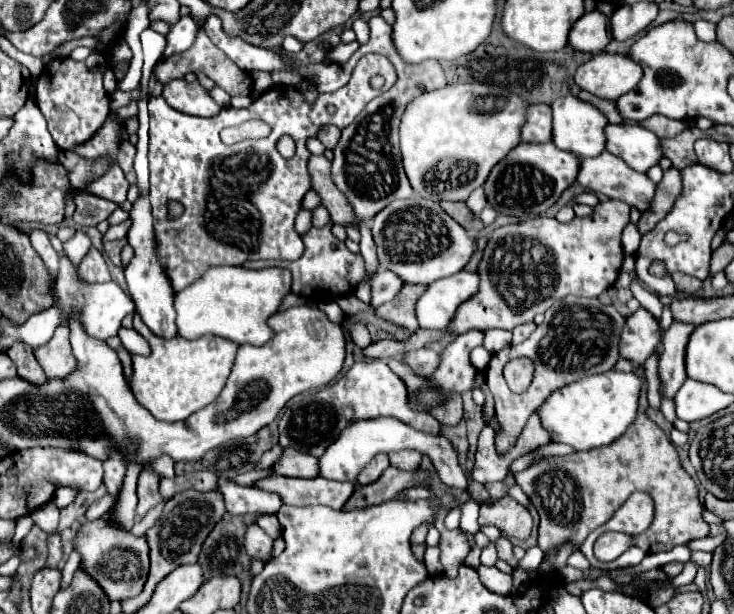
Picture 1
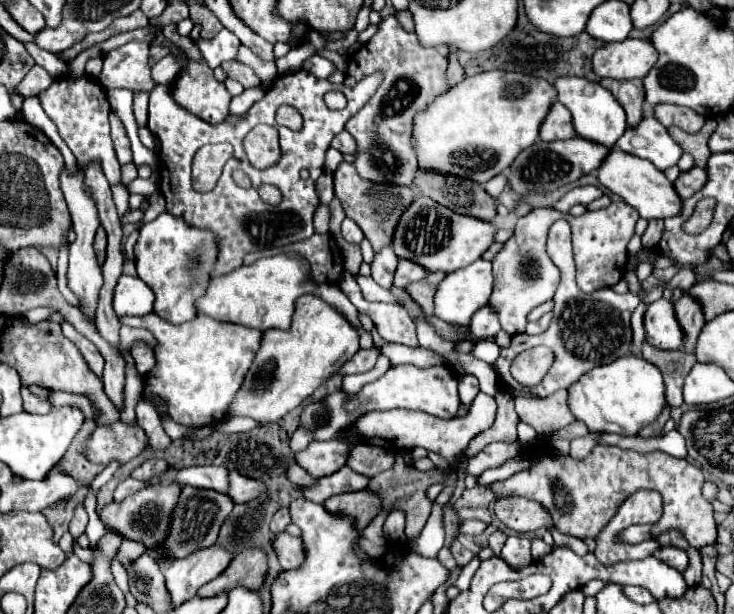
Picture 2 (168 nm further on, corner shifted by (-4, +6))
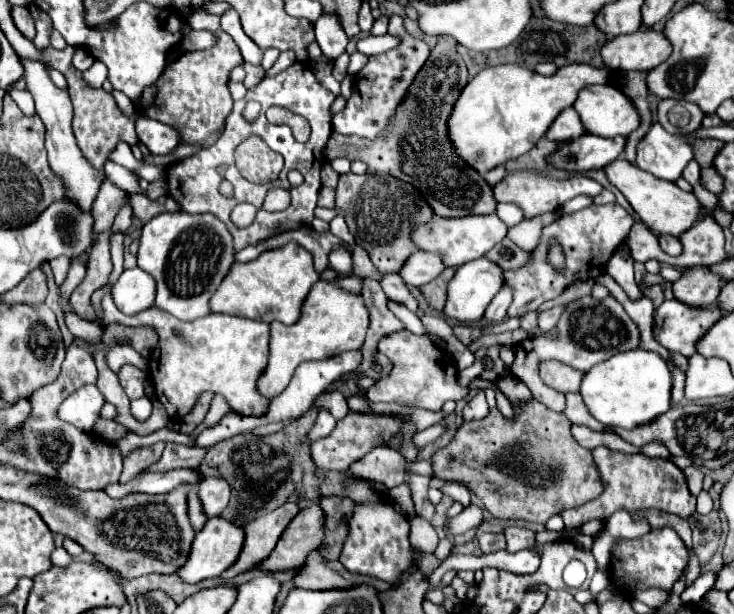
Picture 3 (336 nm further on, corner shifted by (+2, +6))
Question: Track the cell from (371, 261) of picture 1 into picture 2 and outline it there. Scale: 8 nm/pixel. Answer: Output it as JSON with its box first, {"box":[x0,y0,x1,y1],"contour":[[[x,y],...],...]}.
{"box":[372,246,398,288],"contour":[[[386,246],[386,248],[382,248],[382,252],[378,252],[374,256],[374,262],[372,262],[372,278],[382,288],[392,288],[396,266],[398,266],[398,256],[394,254],[394,250],[390,246]]]}

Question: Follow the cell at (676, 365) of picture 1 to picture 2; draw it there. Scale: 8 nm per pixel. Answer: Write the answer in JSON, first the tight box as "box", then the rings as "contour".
{"box":[674,292,706,352],"contour":[[[684,292],[676,300],[674,308],[676,308],[678,322],[682,324],[682,328],[686,332],[686,352],[692,352],[694,344],[696,344],[696,338],[698,338],[702,326],[706,324],[704,312],[702,312],[702,304],[696,298],[692,298],[688,292]]]}

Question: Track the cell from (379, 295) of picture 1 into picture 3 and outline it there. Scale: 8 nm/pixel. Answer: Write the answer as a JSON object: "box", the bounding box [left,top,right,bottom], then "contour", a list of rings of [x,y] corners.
{"box":[400,252,446,286],"contour":[[[414,252],[404,266],[400,268],[400,276],[406,284],[412,286],[422,286],[432,282],[446,266],[442,264],[438,254],[430,254],[430,252]]]}

